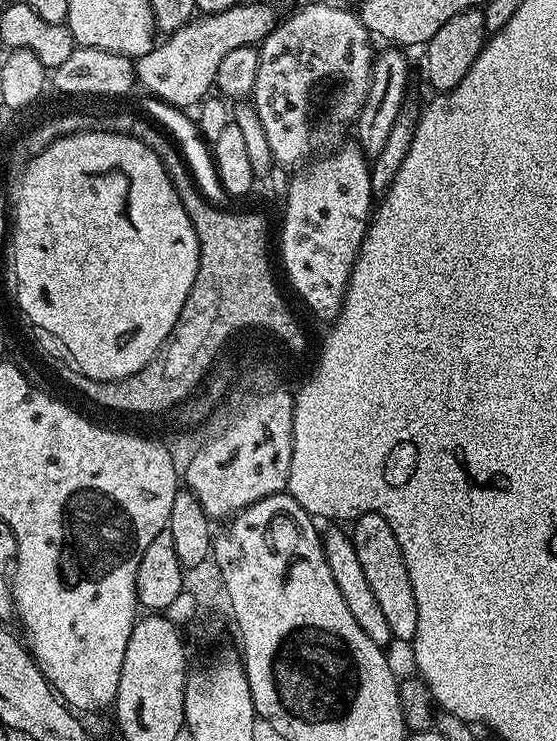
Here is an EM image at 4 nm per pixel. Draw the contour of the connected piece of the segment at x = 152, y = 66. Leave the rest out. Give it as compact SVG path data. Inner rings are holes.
M244 2L218 14L193 18L135 61L139 87L144 87L149 97L164 100L179 109L191 109L213 91L222 58L226 58L230 50L259 45L274 31L277 23L278 15L270 5Z

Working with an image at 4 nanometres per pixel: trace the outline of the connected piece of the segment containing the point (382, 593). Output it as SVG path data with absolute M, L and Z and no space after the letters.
M367 512L351 521L350 535L354 554L358 554L358 562L366 574L366 583L374 593L374 599L378 602L387 625L390 626L393 641L410 642L418 630L418 602L414 602L410 574L404 565L398 538L394 538L394 530L390 530L390 522L386 522L382 514Z

